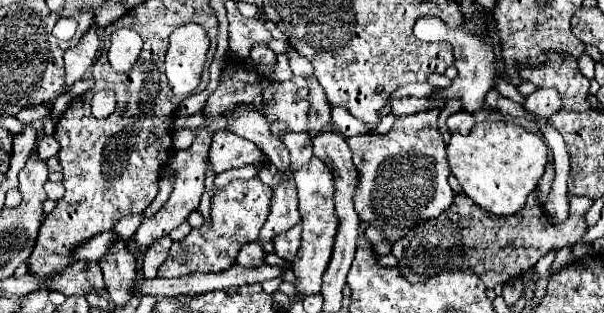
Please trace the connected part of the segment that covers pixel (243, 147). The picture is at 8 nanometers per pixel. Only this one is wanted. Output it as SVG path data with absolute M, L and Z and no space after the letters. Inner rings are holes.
M216 132L208 154L216 174L228 168L240 168L244 164L262 164L260 148L254 142L248 142L232 132Z

